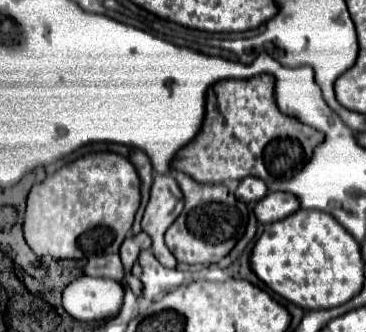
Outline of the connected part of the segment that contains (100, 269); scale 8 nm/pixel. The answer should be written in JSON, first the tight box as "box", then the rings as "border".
{"box":[85,255,123,281],"border":[[[119,255],[91,257],[85,265],[85,273],[93,277],[115,277],[117,281],[123,281],[123,263]]]}

